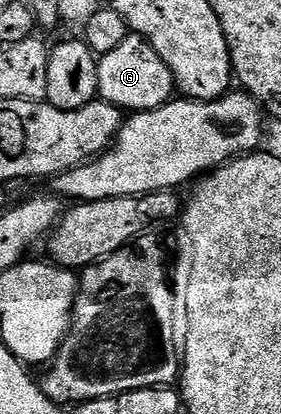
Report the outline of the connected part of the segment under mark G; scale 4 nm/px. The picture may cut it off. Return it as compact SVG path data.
M132 33L115 49L115 53L100 56L97 65L97 94L106 103L120 107L122 112L150 111L170 102L175 95L175 84L171 69L139 35Z

